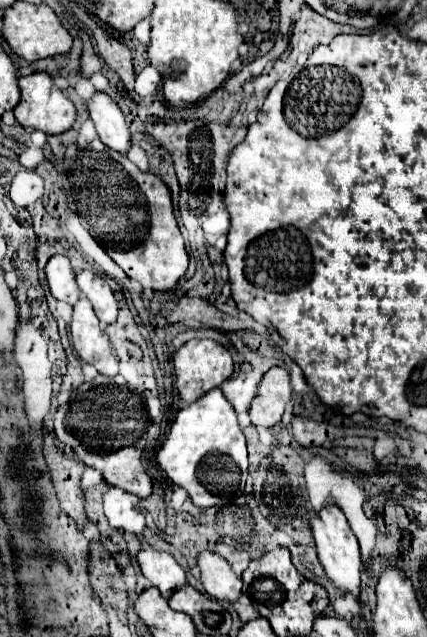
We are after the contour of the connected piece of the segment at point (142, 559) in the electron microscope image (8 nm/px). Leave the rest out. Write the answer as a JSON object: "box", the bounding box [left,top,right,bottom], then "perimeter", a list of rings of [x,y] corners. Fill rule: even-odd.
{"box":[136,549,186,599],"perimeter":[[[142,549],[136,555],[138,565],[142,569],[142,575],[162,593],[164,599],[168,599],[174,589],[180,589],[186,585],[186,573],[184,569],[174,561],[172,555],[156,551],[156,549]]]}

